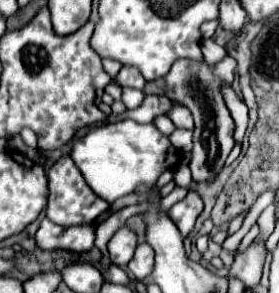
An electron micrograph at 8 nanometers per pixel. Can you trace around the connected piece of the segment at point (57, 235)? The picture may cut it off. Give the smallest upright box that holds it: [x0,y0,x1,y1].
[36,219,96,253]

